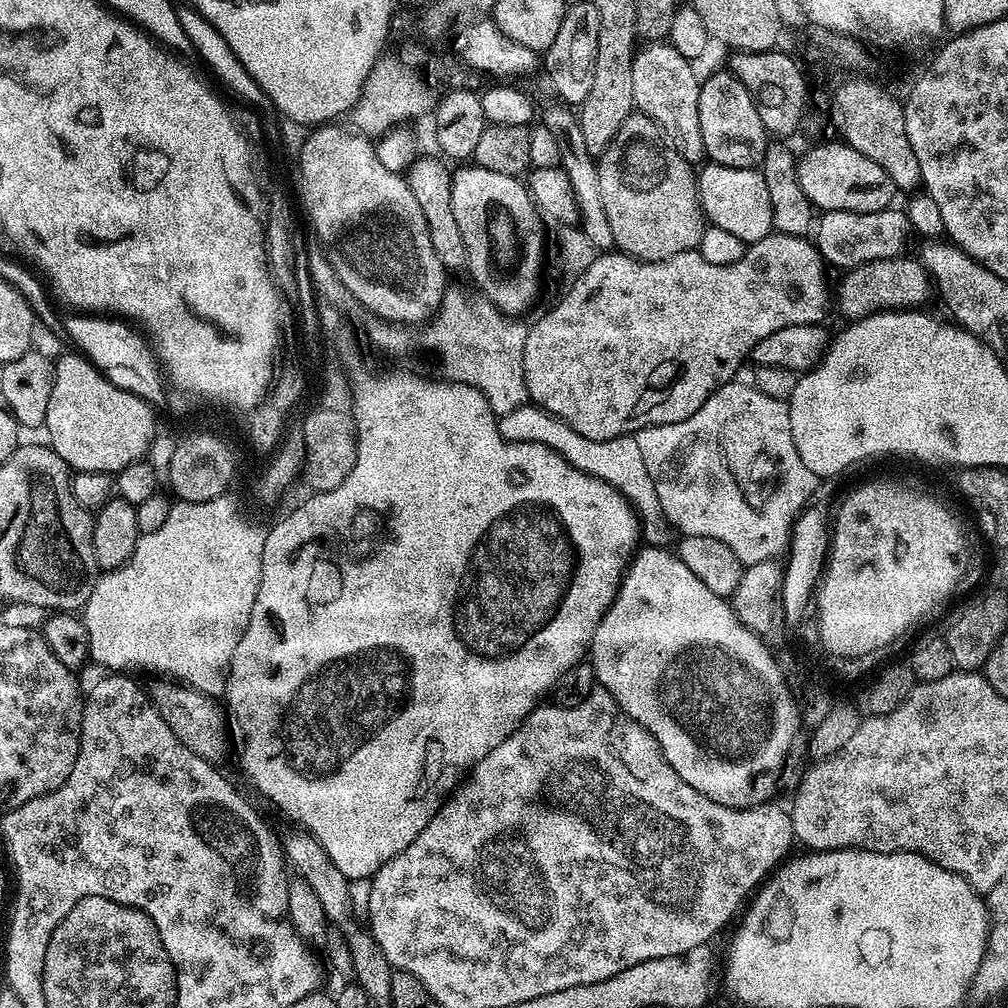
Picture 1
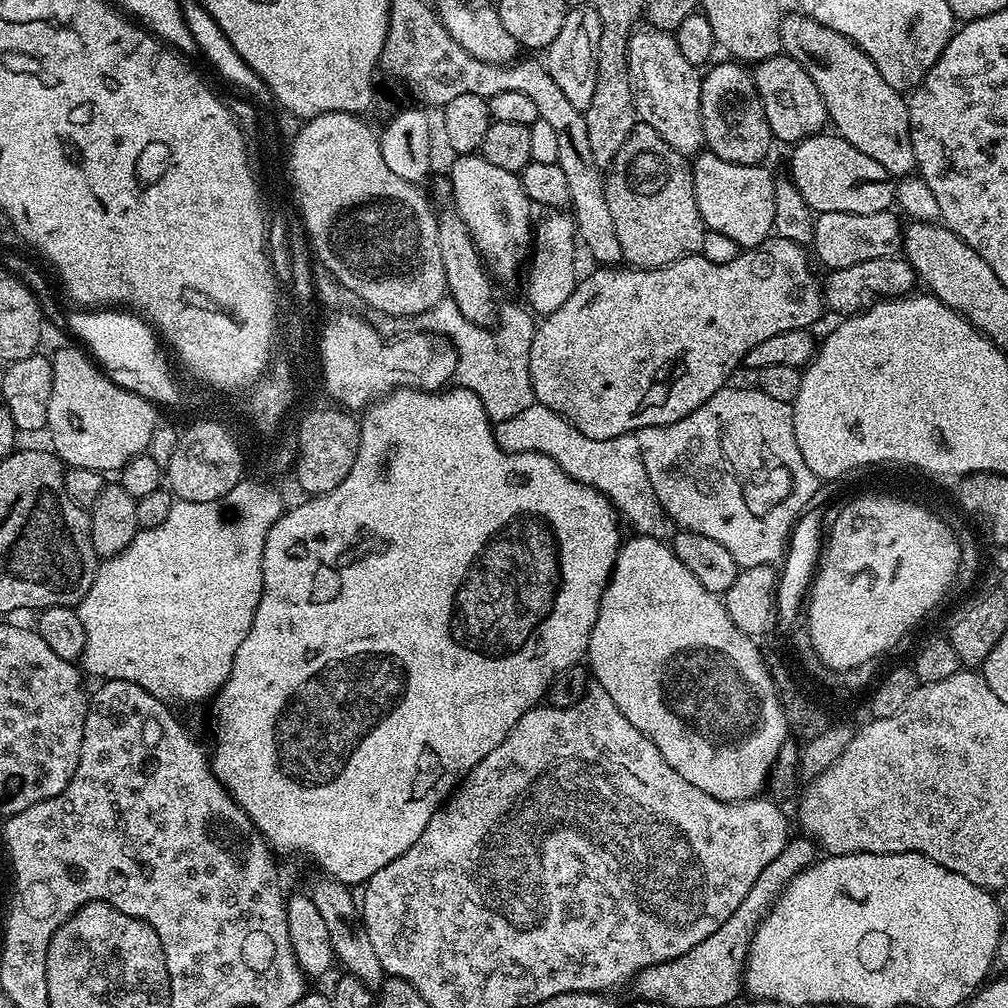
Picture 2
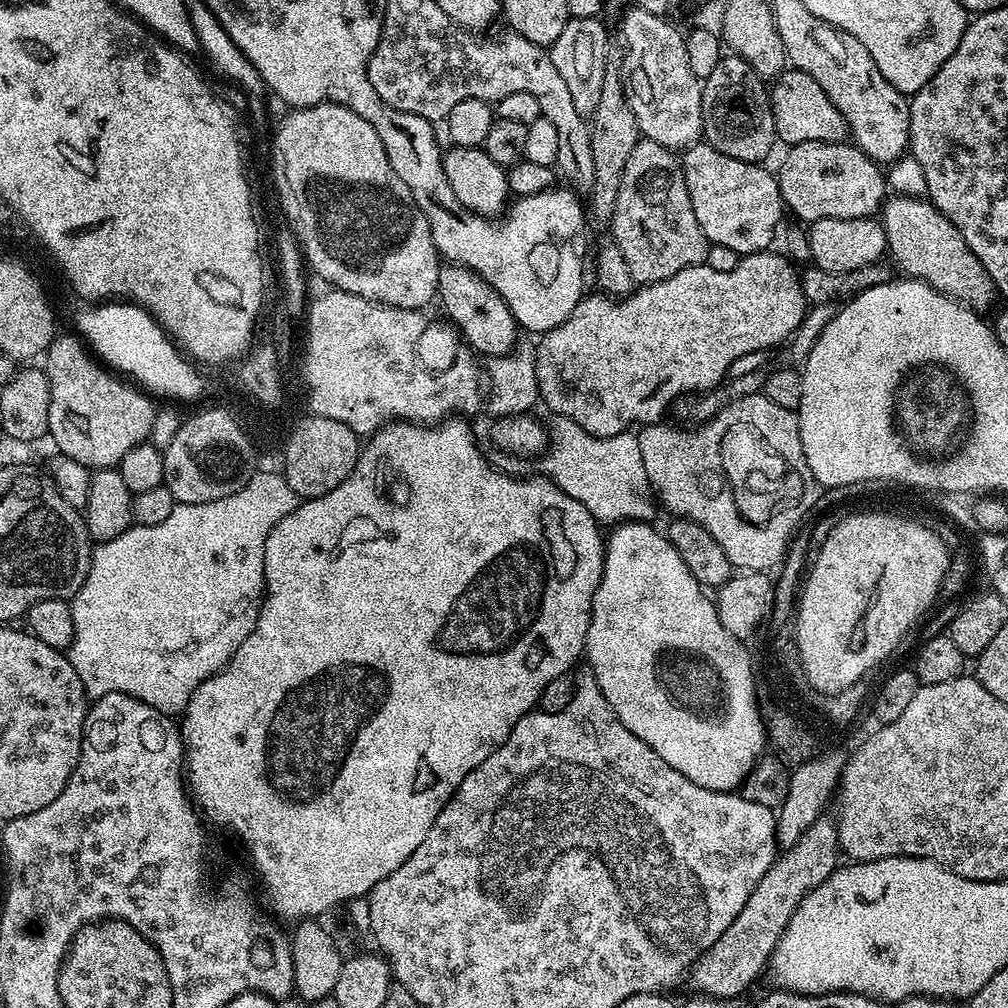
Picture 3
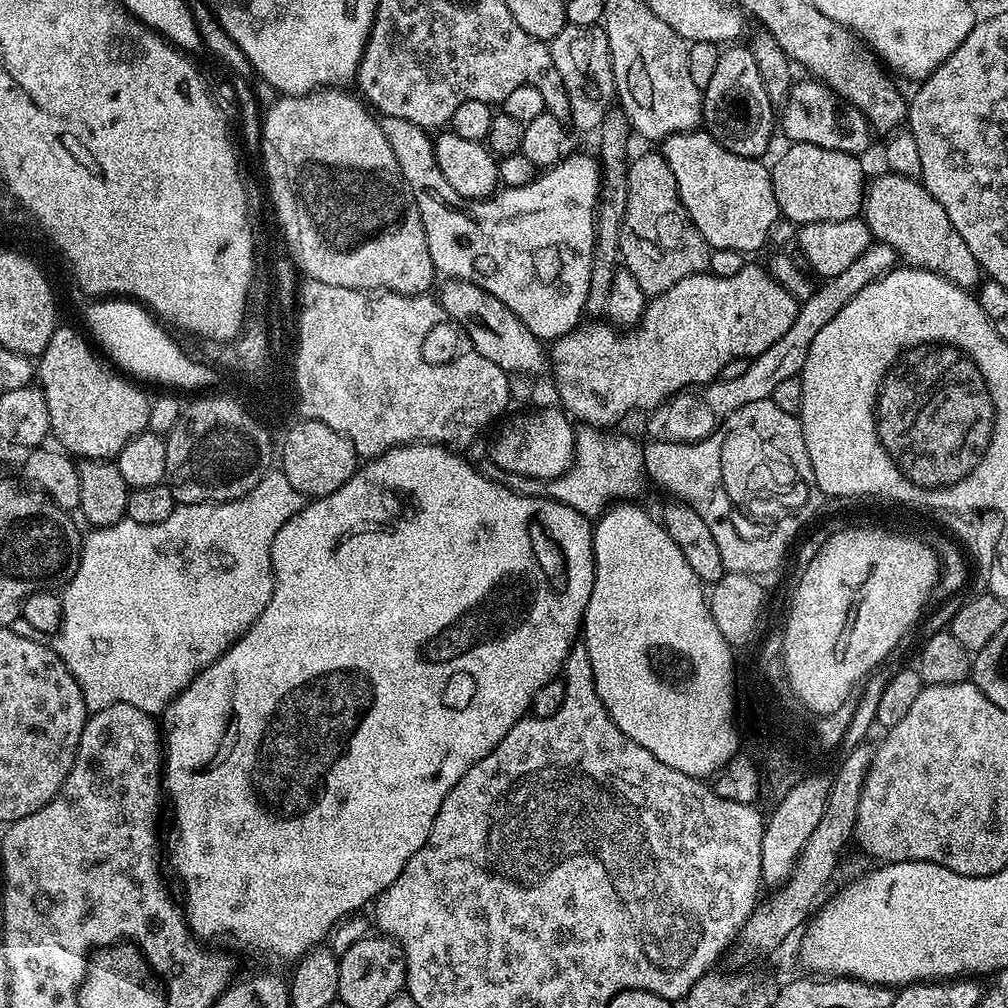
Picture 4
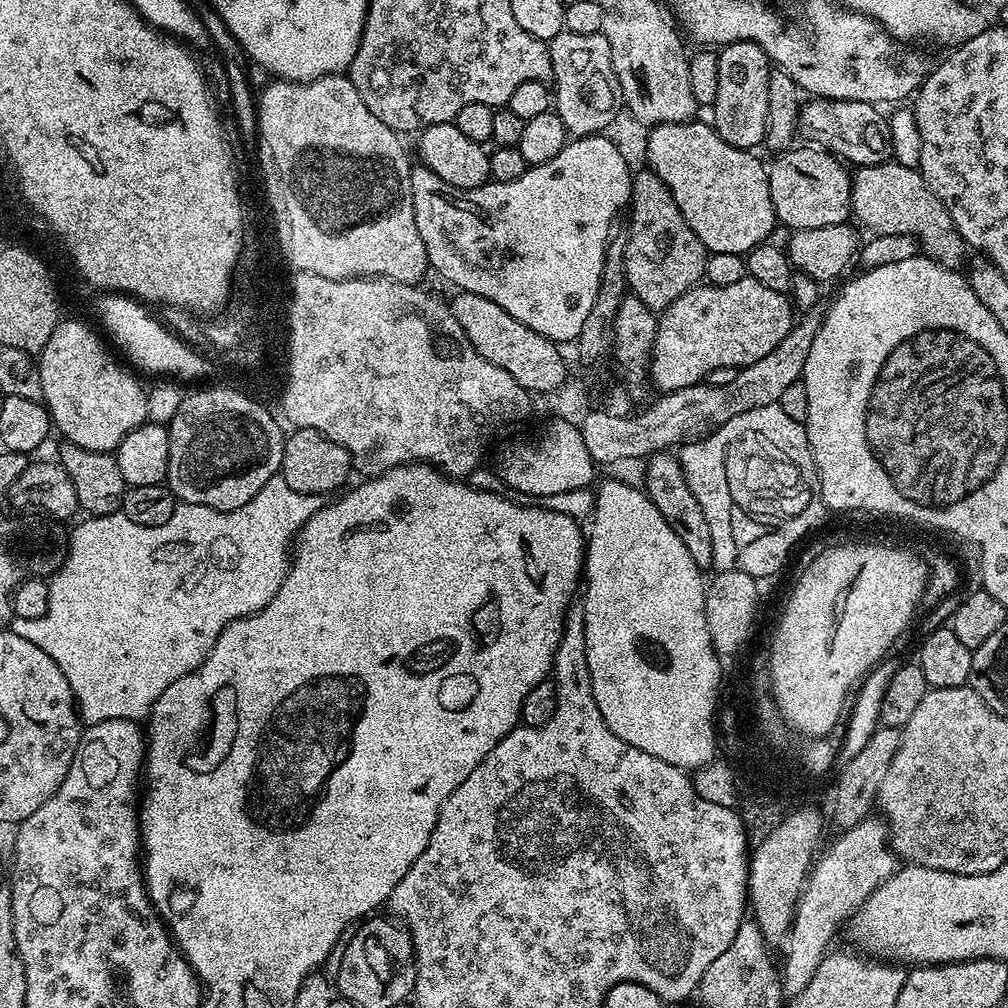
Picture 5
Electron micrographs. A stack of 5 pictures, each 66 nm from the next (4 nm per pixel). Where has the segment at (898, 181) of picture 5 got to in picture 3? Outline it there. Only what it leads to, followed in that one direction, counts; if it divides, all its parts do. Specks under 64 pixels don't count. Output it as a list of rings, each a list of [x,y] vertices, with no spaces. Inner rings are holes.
[[[892,194],[884,201],[878,219],[886,230],[887,255],[896,259],[905,277],[922,280],[934,290],[964,304],[973,312],[987,313],[998,293],[986,266],[978,262],[974,250],[966,246],[966,238],[958,234],[958,226],[950,222],[927,199],[919,196]]]

